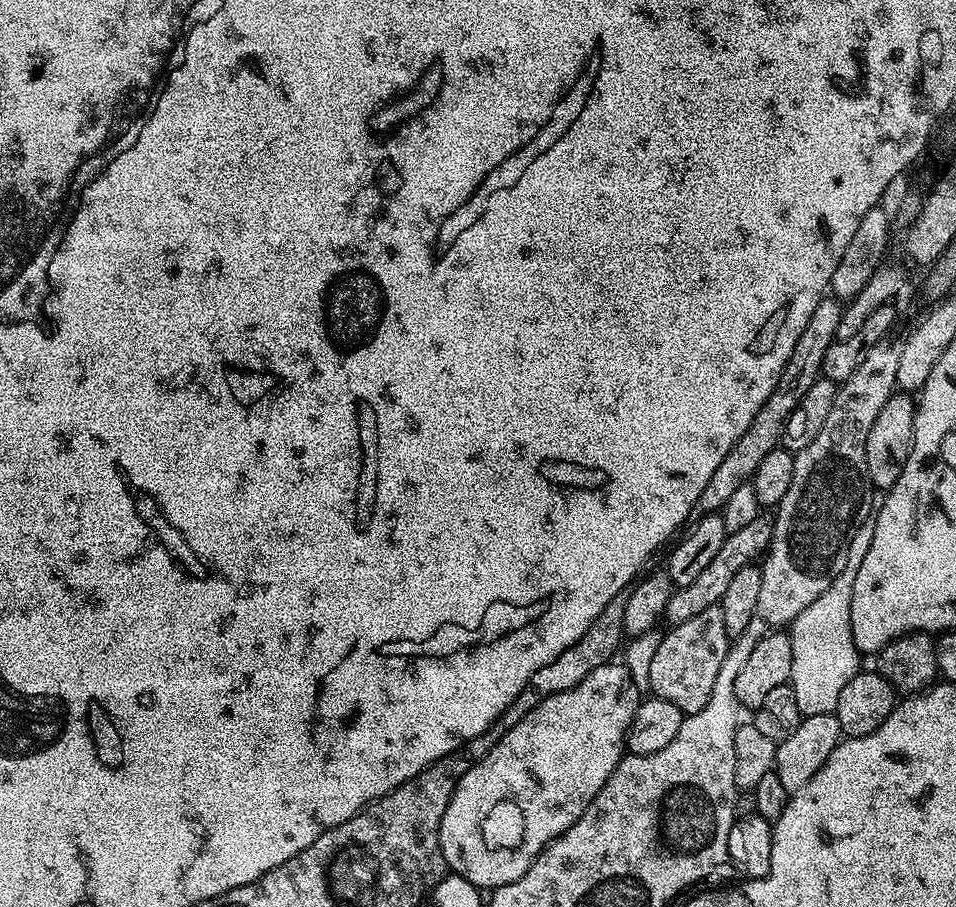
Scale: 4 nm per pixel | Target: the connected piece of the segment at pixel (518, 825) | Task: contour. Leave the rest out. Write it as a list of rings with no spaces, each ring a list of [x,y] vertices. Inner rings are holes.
[[[609,662],[598,666],[598,670],[594,670],[594,674],[586,674],[586,678],[582,678],[582,682],[578,682],[578,686],[574,686],[568,692],[559,692],[553,696],[543,697],[540,704],[534,706],[534,710],[530,710],[530,714],[526,714],[526,718],[522,718],[522,722],[518,722],[518,726],[508,729],[508,733],[477,764],[473,764],[470,770],[466,770],[466,774],[462,774],[462,778],[456,783],[456,789],[446,806],[446,814],[442,814],[442,822],[440,823],[440,849],[444,855],[445,865],[455,875],[466,878],[475,888],[481,890],[495,890],[522,878],[522,874],[526,874],[526,870],[540,855],[541,850],[547,848],[567,828],[574,826],[574,822],[580,820],[581,814],[587,810],[590,802],[599,794],[602,786],[606,786],[612,771],[620,765],[622,753],[626,748],[628,727],[636,713],[637,703],[637,686],[628,673],[628,669],[620,662]]]

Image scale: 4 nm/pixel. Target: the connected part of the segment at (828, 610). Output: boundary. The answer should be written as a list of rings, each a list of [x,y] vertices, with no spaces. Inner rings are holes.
[[[861,530],[856,533],[850,542],[842,574],[838,574],[838,578],[834,578],[831,586],[818,599],[810,602],[810,606],[806,606],[806,610],[802,610],[802,614],[798,614],[798,618],[791,622],[794,662],[790,683],[804,716],[835,713],[838,694],[842,694],[842,686],[846,686],[846,682],[850,682],[850,678],[854,678],[857,672],[861,671],[862,653],[856,648],[850,626],[850,598],[858,566],[862,566],[862,558],[866,558],[866,550],[870,550],[871,541],[871,531]]]

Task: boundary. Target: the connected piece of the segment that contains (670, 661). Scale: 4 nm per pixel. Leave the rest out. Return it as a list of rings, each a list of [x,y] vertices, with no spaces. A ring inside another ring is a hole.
[[[720,607],[702,610],[690,622],[671,625],[661,635],[658,650],[650,661],[650,682],[648,688],[652,696],[666,702],[674,702],[678,710],[685,714],[702,710],[714,694],[714,682],[718,679],[718,670],[722,670],[722,660],[728,653],[730,637]]]

